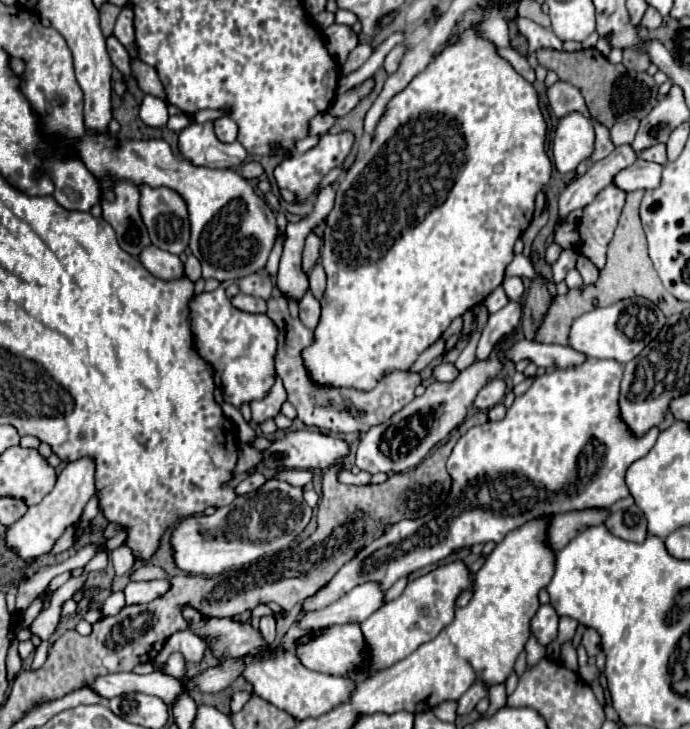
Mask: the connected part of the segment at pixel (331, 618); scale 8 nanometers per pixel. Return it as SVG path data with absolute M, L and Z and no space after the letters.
M364 582L344 594L340 600L332 602L322 610L308 612L300 622L300 628L324 628L332 624L360 624L370 614L374 614L380 606L386 604L384 600L386 590L378 582Z

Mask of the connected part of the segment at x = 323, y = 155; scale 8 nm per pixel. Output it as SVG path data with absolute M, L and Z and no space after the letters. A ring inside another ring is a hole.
M324 132L320 134L320 140L314 148L310 148L308 152L300 154L300 156L288 156L284 158L276 168L274 168L274 178L276 178L276 184L282 186L282 188L288 188L290 192L294 192L296 196L296 204L302 204L306 202L314 190L320 186L320 182L324 180L324 176L336 168L336 166L342 166L346 156L350 154L352 150L352 144L354 144L354 134L352 132L338 132L338 134L330 134L330 132Z

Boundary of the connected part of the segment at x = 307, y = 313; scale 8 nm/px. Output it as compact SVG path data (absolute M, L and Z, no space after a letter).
M308 290L300 298L300 320L302 320L302 324L306 324L306 328L314 330L318 324L318 318L320 318L320 302L312 294L312 290Z

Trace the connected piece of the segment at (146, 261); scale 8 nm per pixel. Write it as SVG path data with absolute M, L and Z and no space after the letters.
M146 246L138 260L142 262L142 266L152 274L152 276L158 276L162 280L174 280L174 278L180 278L184 276L184 270L182 270L182 262L178 256L166 252L166 250L160 250L160 248L154 248L154 246Z

